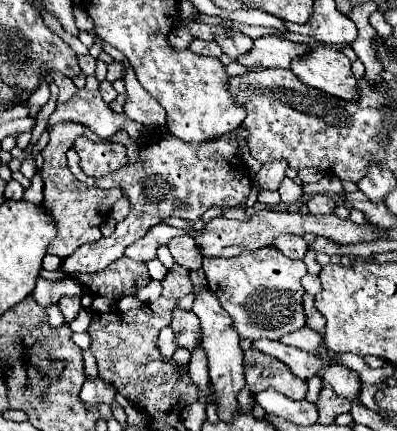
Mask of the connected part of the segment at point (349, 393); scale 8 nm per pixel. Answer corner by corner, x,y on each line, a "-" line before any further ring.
319,352
317,356
331,362
329,368
323,368
323,370
319,372
319,376
323,378
323,384
325,384
325,386
331,386
339,396
345,396
345,398
353,400
353,398
361,392
359,374
357,374
355,370
351,370
351,368
345,368
345,366
337,364
335,360
327,358
327,356
321,354
321,352

